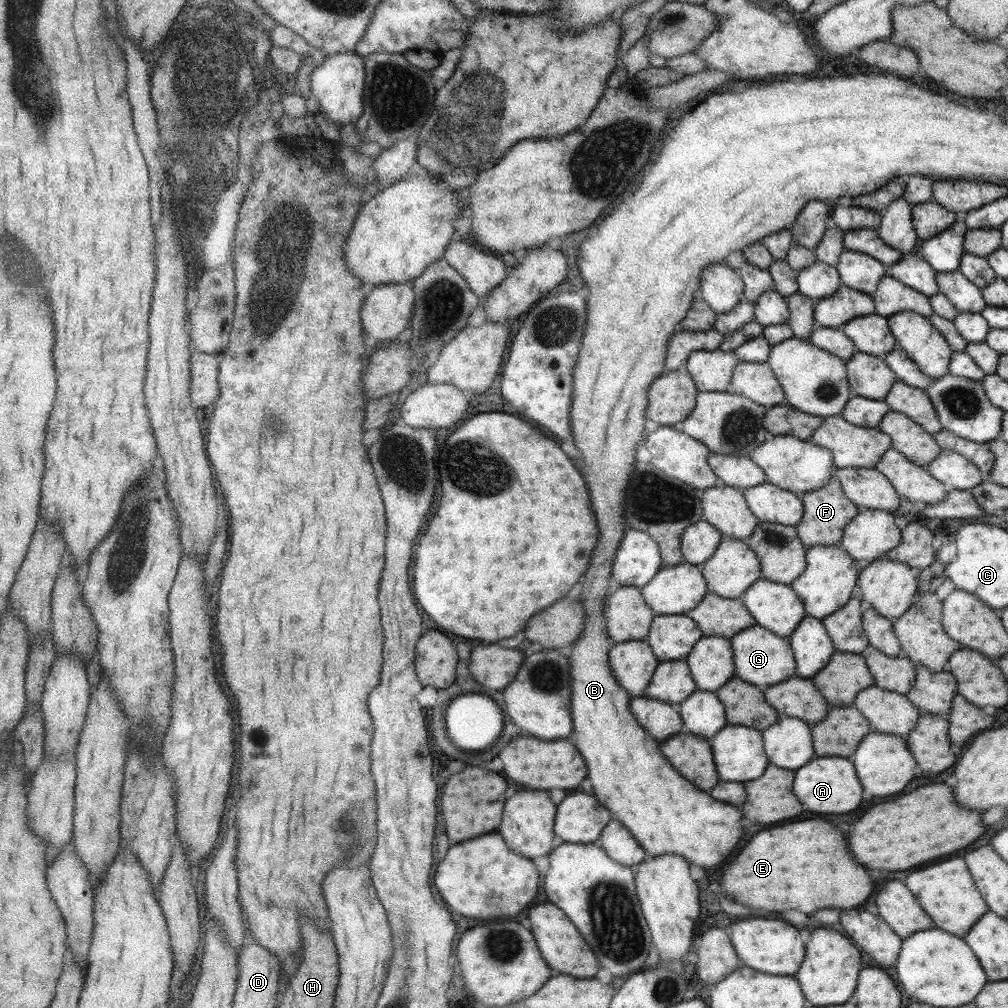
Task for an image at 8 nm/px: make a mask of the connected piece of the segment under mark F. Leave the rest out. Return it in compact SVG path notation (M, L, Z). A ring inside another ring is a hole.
M835 477L817 490L804 492L801 494L801 499L804 513L794 527L801 544L804 544L806 548L815 545L837 545L842 537L843 527L860 509L843 494L839 480Z

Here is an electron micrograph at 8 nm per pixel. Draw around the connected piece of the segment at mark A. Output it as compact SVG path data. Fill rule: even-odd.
M839 756L813 758L809 764L797 768L793 780L793 794L801 804L807 806L807 810L819 814L843 814L855 810L861 804L861 784L855 776L853 764Z

